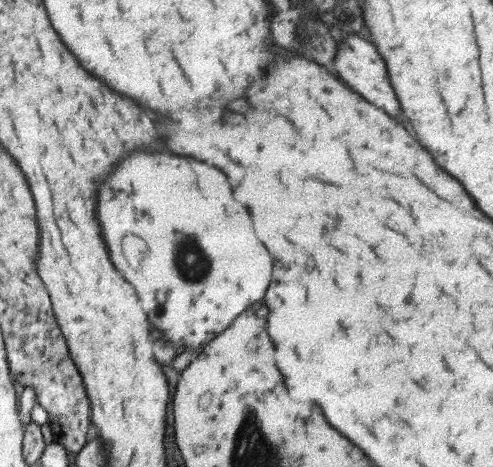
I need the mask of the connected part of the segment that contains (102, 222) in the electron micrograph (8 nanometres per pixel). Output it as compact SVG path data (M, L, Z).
M168 149L170 152L134 150L128 154L100 184L96 216L110 260L136 288L149 323L178 350L195 350L262 300L272 278L272 258L258 242L248 210L234 200L226 176L214 166Z

